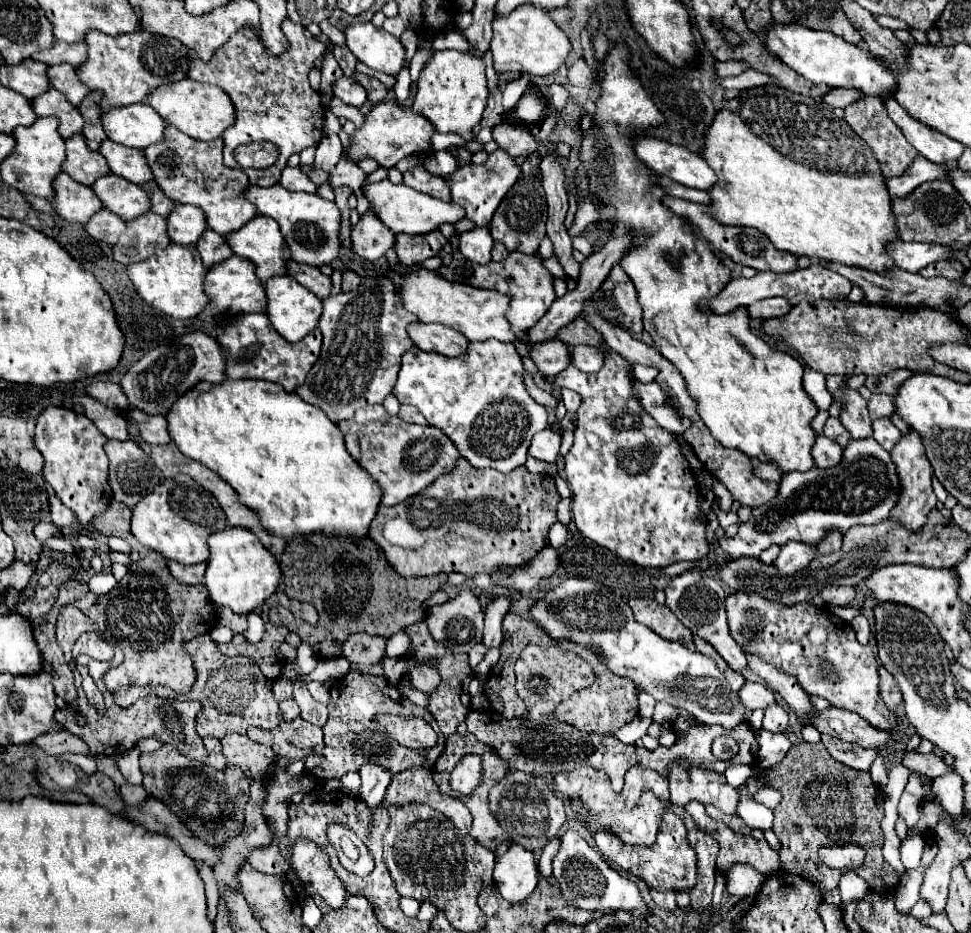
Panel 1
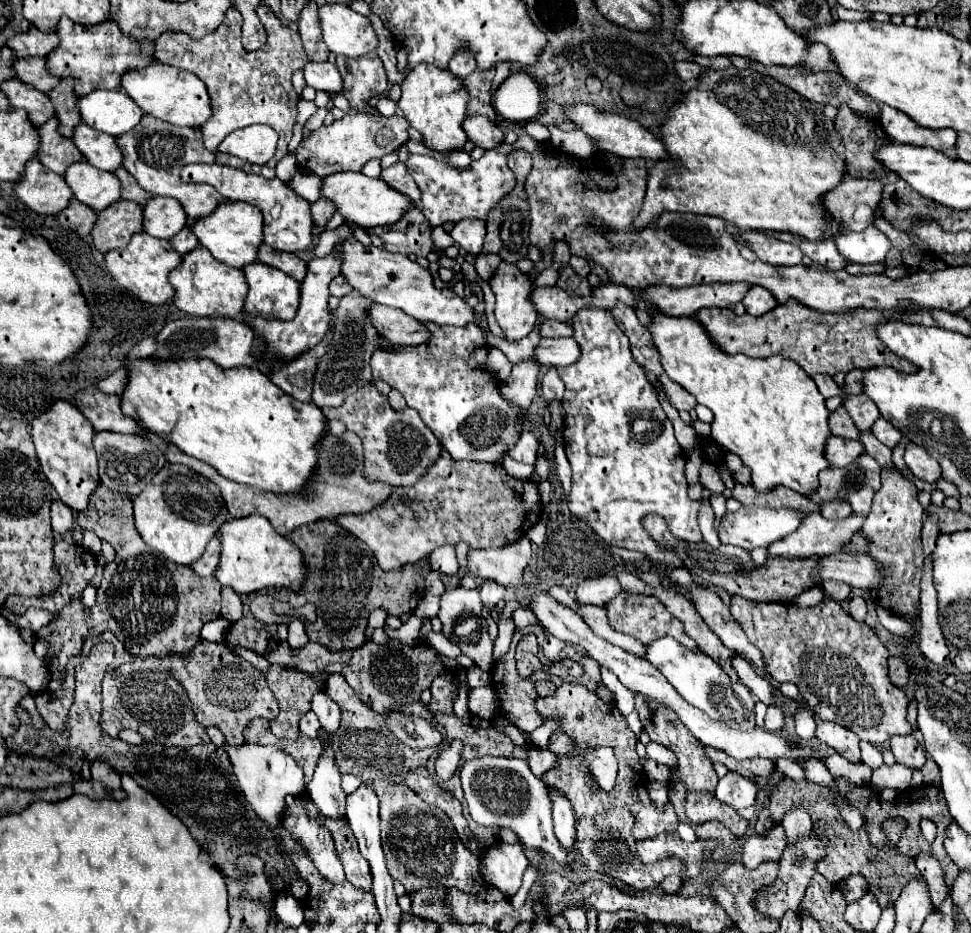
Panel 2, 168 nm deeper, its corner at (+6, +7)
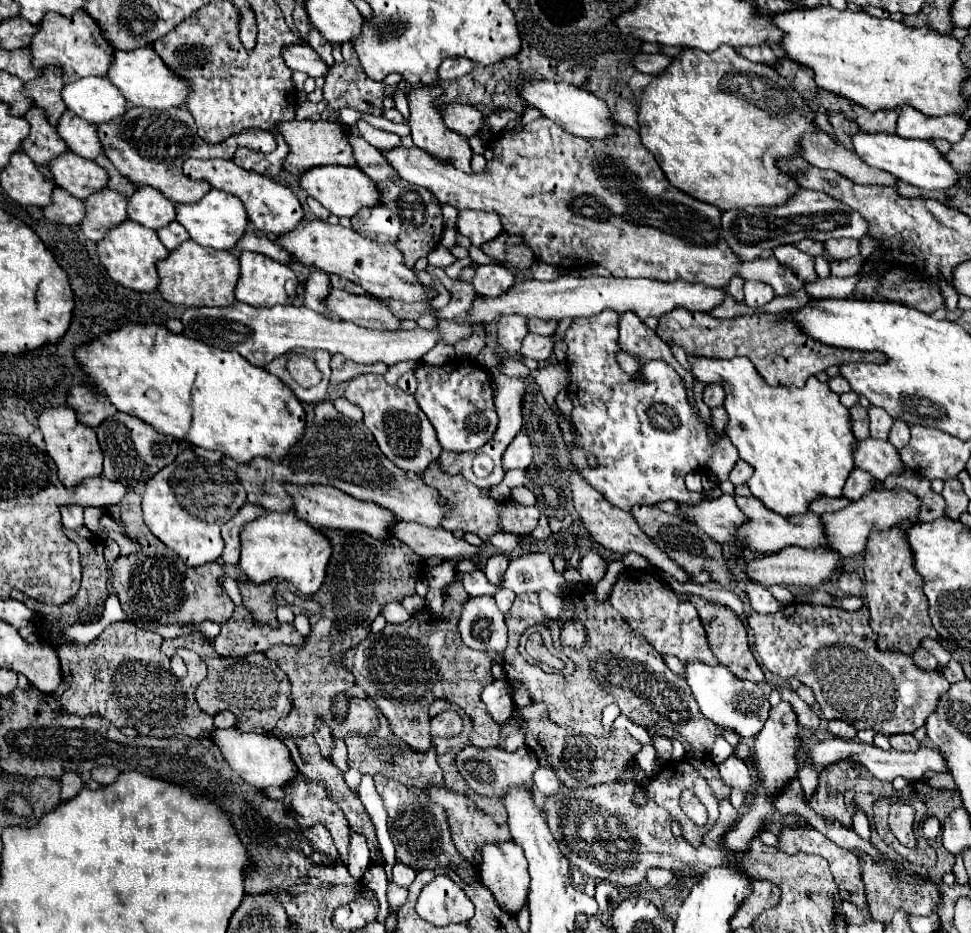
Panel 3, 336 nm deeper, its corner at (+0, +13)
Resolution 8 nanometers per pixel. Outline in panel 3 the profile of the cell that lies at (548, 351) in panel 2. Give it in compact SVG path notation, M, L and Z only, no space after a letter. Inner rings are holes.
M528 334L522 342L520 354L526 356L526 358L534 358L538 362L544 362L552 354L552 346L554 346L552 338L544 338L544 336L538 336L538 334Z

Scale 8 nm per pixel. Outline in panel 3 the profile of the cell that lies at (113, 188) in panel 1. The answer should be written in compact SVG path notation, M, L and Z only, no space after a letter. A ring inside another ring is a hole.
M64 152L62 156L50 160L48 168L54 176L54 184L78 200L106 188L106 170L82 156L74 156L72 152Z

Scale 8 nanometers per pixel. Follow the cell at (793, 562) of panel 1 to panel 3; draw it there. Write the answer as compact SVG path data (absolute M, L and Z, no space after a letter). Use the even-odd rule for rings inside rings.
M880 486L876 490L870 490L864 494L860 500L852 502L848 508L838 510L838 512L826 512L822 514L822 520L826 520L826 530L830 532L830 540L834 540L834 550L840 552L842 556L854 556L862 554L866 548L868 534L876 528L892 528L896 524L904 522L918 522L918 512L920 512L920 498L906 488L886 488Z

